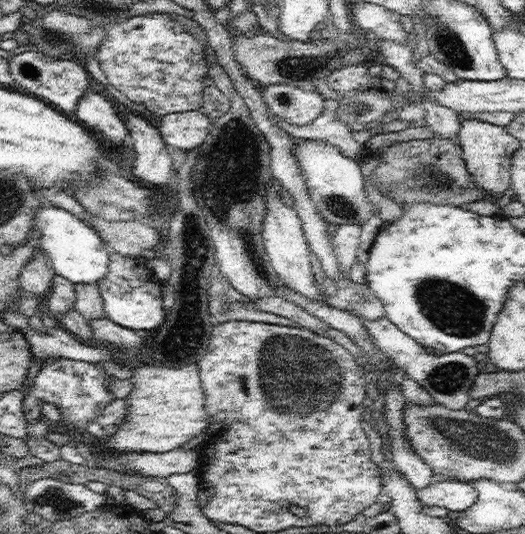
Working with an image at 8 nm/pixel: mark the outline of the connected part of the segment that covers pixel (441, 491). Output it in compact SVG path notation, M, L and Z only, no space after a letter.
M442 481L430 483L417 490L418 498L424 505L443 506L451 515L470 508L480 495L478 484L467 481Z

